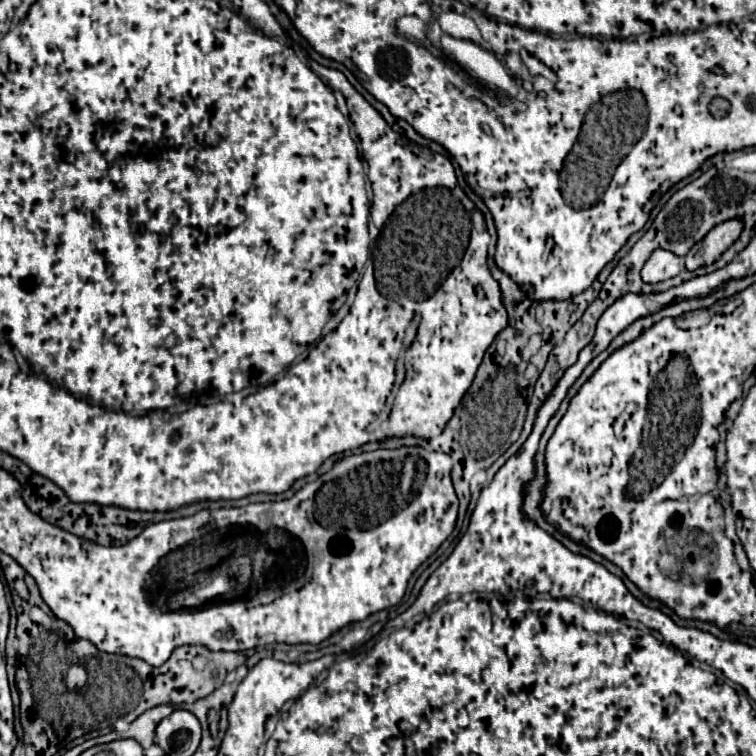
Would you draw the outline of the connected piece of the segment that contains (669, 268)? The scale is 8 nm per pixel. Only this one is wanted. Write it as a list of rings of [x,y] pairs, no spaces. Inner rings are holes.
[[[656,249],[642,267],[642,279],[644,283],[660,283],[676,277],[680,273],[680,267],[680,257],[672,255],[670,251]]]

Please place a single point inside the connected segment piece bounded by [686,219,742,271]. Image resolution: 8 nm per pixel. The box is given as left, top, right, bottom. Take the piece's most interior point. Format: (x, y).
(722, 236)

